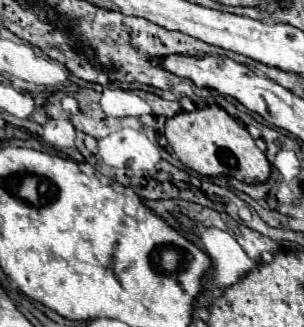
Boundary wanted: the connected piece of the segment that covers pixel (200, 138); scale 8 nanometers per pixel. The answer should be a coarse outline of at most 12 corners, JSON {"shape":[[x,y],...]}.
{"shape":[[221,105],[181,111],[165,137],[205,177],[263,183],[271,163]]}

